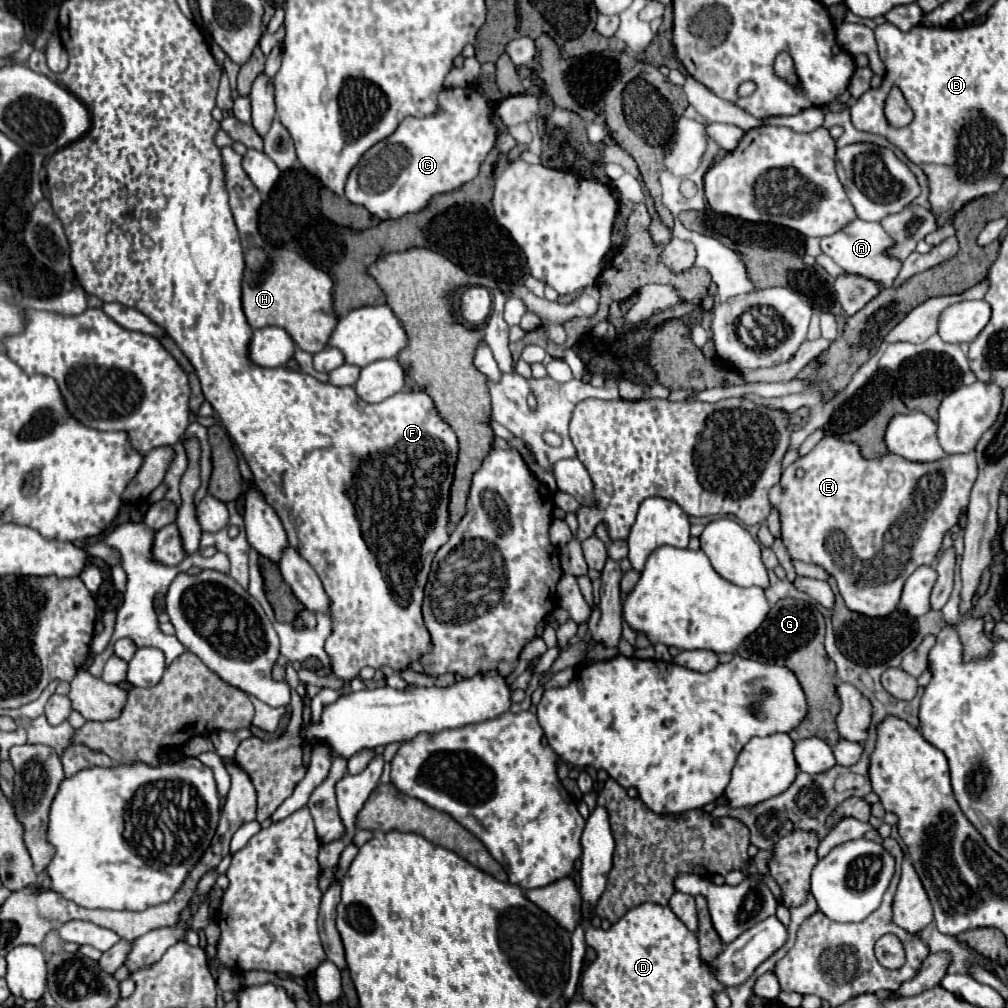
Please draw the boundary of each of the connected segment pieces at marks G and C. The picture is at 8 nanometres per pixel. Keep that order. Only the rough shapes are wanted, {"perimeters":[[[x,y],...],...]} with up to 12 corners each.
{"perimeters":[[[781,599],[737,655],[785,665],[807,715],[793,741],[839,741],[817,603]],[[475,87],[405,117],[351,169],[379,219],[471,181],[495,145]]]}

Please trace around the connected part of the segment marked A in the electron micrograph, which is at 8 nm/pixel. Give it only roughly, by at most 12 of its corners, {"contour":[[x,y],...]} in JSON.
{"contour":[[853,219],[821,239],[821,251],[849,273],[885,287],[901,269],[885,255],[879,223]]}

